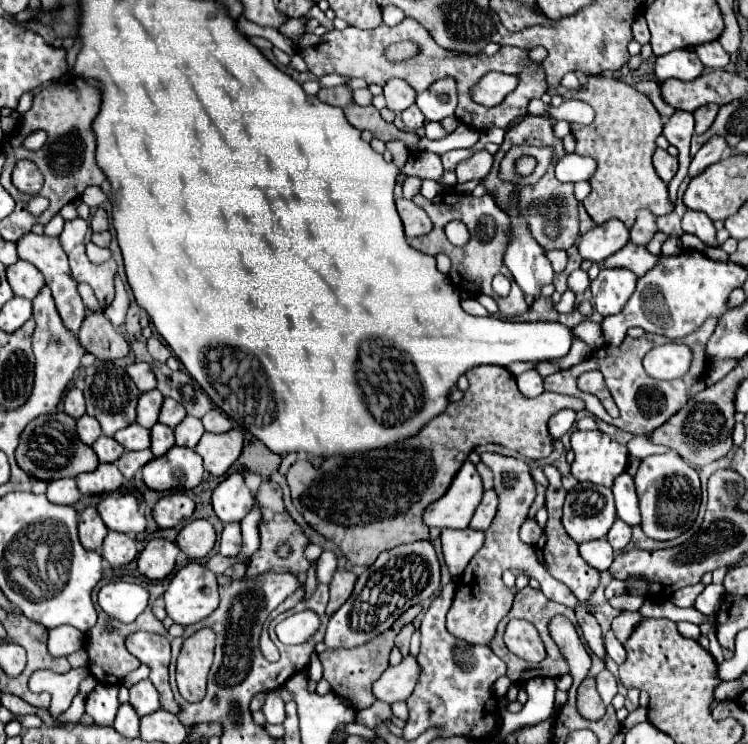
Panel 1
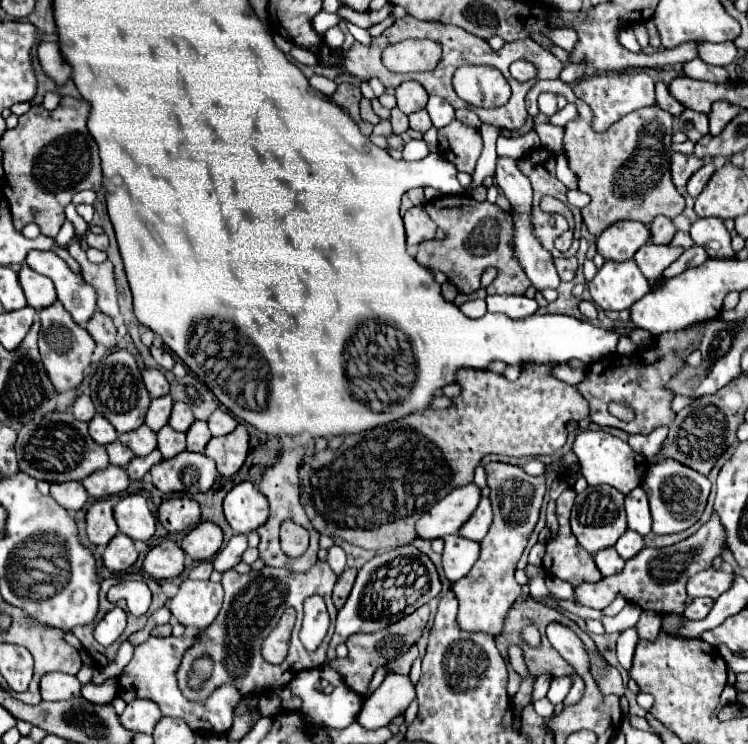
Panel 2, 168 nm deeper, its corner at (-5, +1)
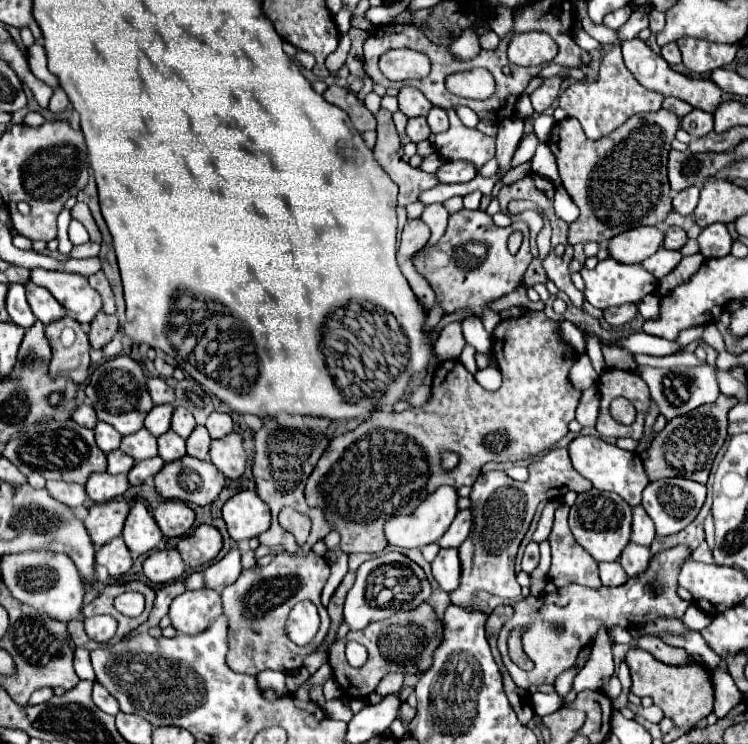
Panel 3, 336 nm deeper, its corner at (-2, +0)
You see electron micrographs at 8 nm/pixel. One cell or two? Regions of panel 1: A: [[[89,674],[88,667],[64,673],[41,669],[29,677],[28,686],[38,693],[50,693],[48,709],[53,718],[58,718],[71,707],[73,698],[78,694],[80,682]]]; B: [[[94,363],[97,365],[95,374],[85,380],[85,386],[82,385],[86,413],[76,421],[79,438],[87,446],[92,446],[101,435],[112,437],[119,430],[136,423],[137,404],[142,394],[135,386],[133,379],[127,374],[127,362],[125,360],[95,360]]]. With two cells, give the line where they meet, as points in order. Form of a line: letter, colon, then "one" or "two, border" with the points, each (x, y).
A: one
B: two, border (86, 413), (92, 415), (98, 421), (102, 434)

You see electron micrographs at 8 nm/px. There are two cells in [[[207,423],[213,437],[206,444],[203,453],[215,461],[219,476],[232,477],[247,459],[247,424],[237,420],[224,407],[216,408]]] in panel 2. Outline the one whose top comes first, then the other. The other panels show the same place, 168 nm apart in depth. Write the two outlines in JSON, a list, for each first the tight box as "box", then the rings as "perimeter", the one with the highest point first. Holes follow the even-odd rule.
[{"box":[207,407,239,436],"perimeter":[[[224,407],[216,408],[207,421],[211,434],[216,436],[226,436],[233,433],[235,427],[239,425],[239,420]]]},{"box":[204,422,248,477],"perimeter":[[[239,422],[233,431],[226,436],[211,437],[206,444],[204,455],[215,461],[219,476],[232,477],[241,469],[248,455],[247,424]]]}]

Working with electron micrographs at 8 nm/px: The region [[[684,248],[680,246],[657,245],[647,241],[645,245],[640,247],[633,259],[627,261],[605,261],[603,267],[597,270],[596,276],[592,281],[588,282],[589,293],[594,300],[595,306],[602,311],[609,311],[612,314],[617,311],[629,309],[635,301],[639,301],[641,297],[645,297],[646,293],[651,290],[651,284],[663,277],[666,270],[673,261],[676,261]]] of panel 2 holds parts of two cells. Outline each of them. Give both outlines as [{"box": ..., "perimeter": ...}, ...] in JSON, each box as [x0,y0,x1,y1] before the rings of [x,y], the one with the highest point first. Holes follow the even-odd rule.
[{"box":[633,241,684,284],"perimeter":[[[647,241],[636,251],[633,258],[638,264],[643,277],[646,277],[646,280],[652,284],[656,279],[663,277],[664,270],[673,261],[676,261],[684,251],[684,248],[680,246],[657,245]]]},{"box":[587,258,651,314],"perimeter":[[[634,258],[605,261],[587,285],[595,306],[609,314],[629,309],[651,290],[651,283],[643,277]]]}]

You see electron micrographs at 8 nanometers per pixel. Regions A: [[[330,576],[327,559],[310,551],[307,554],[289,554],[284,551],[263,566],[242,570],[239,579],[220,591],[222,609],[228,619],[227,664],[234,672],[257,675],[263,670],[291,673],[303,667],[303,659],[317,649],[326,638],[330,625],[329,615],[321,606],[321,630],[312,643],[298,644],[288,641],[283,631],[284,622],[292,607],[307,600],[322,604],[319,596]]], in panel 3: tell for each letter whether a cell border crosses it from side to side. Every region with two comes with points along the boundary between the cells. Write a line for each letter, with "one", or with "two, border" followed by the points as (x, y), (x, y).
A: one

